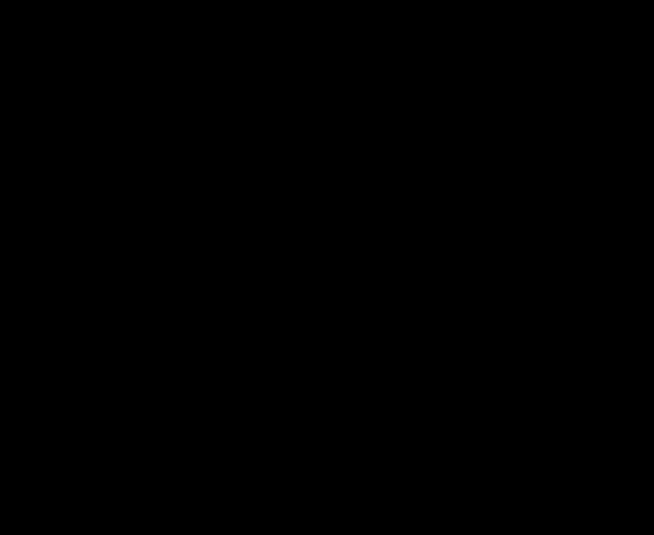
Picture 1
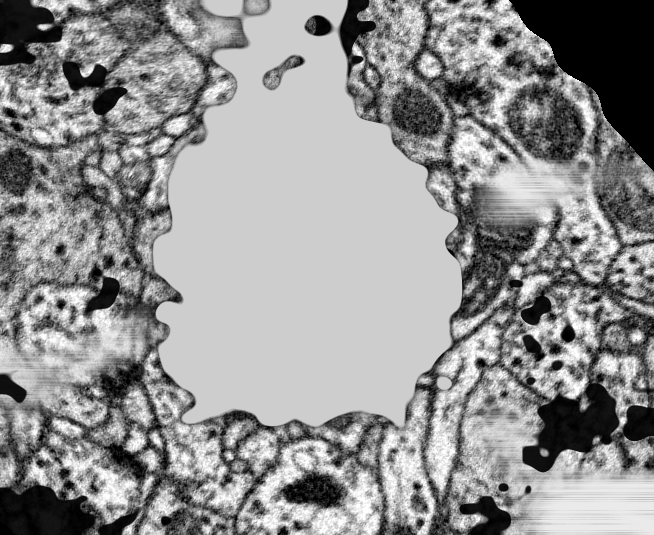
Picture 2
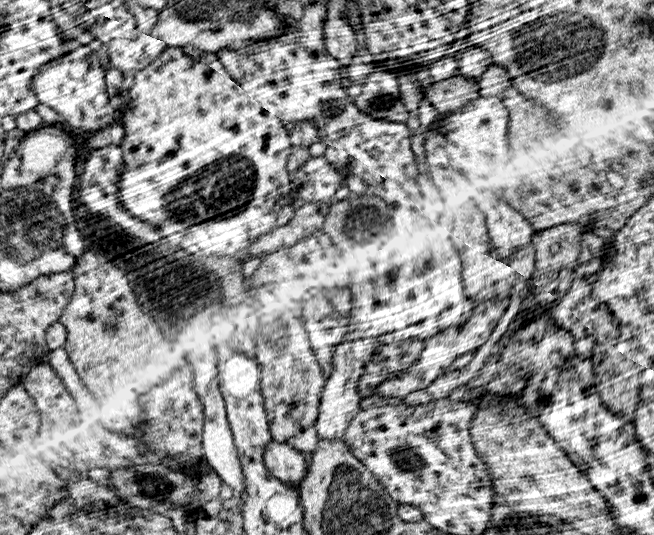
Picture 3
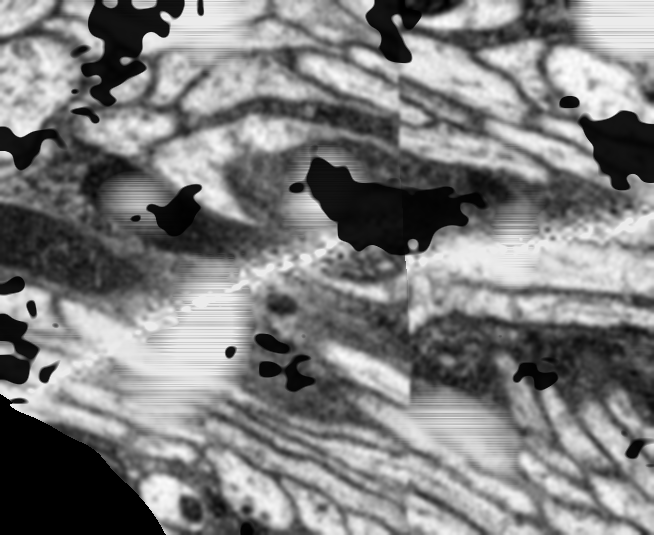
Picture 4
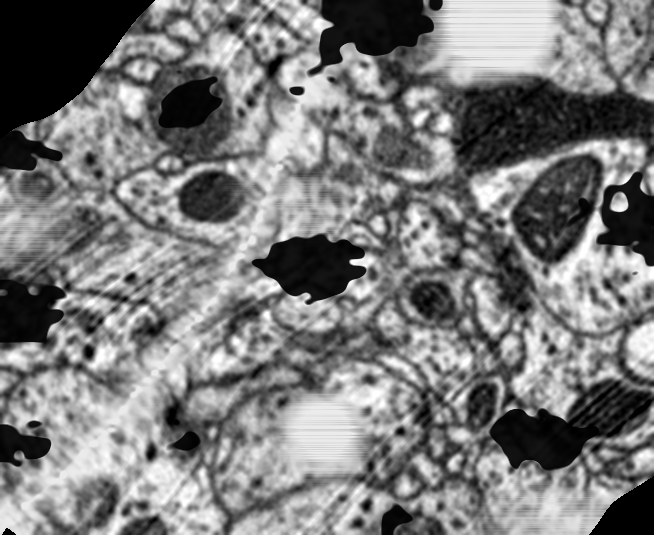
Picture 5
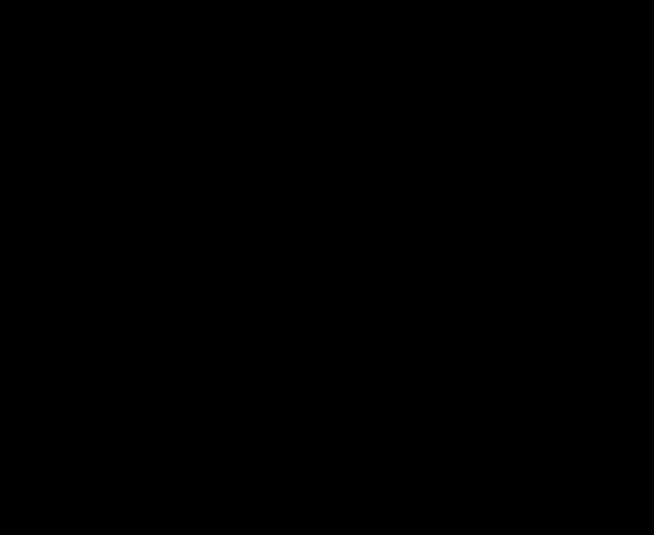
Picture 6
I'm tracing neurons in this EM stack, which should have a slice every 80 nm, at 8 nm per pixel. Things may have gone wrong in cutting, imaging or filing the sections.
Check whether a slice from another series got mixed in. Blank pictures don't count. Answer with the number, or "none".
4

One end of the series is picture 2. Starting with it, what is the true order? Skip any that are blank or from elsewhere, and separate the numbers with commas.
2, 3, 5

